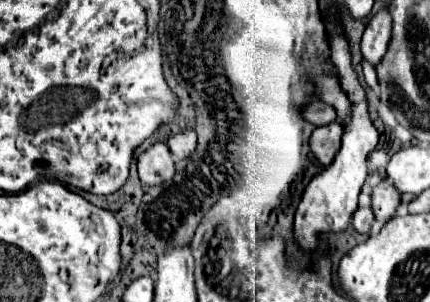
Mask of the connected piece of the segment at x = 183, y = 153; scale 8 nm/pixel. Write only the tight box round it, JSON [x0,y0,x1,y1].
[167,129,197,159]

